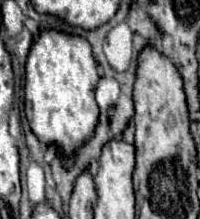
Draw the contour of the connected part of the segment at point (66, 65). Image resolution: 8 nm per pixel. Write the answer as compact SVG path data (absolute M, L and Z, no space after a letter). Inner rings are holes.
M43 29L39 31L37 39L33 41L29 55L27 55L27 65L25 65L25 115L27 121L33 129L33 133L43 141L43 143L55 143L65 157L65 163L71 161L73 151L83 145L91 135L97 125L99 117L99 107L95 101L95 85L99 81L99 71L97 71L97 61L93 57L91 45L87 39L71 33L63 33L59 29Z

